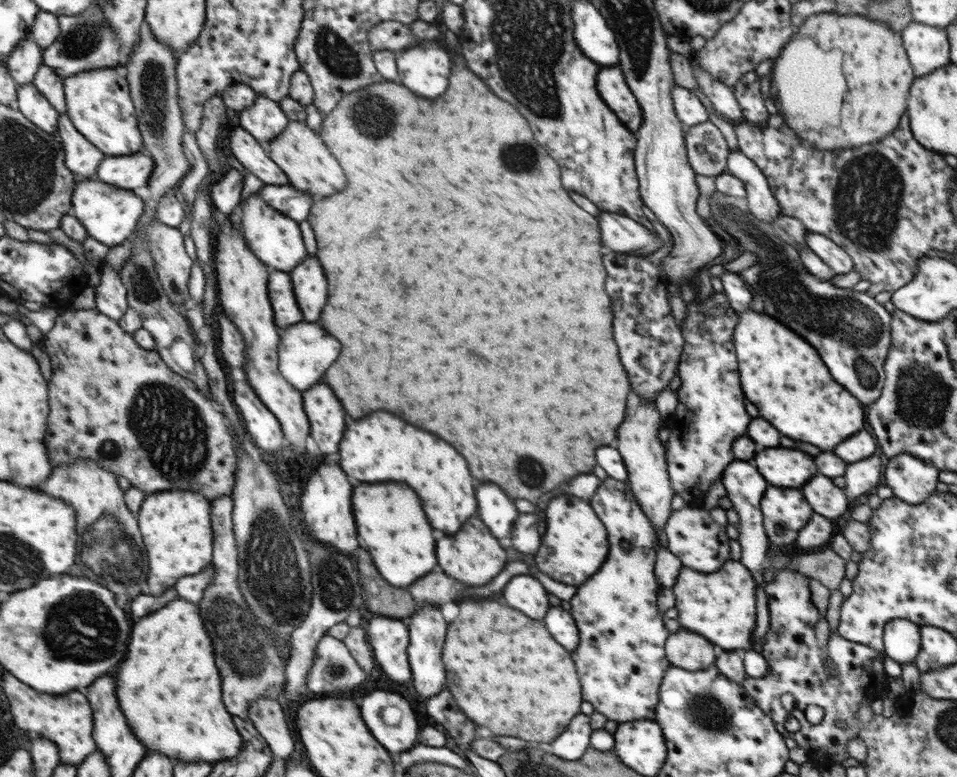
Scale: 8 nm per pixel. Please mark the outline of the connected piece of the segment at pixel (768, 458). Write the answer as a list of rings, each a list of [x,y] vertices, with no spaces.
[[[766,448],[756,454],[754,462],[758,472],[772,486],[800,488],[808,482],[808,478],[818,474],[814,458],[800,450],[788,448]]]

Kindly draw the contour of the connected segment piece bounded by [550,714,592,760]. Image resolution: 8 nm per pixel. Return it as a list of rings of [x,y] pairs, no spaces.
[[[580,714],[576,720],[572,720],[572,728],[560,736],[560,740],[554,740],[552,754],[564,758],[564,760],[578,760],[590,746],[590,718]]]

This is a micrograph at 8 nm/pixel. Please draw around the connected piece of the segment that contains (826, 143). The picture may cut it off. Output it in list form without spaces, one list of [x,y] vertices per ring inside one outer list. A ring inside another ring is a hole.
[[[830,12],[807,16],[794,37],[811,38],[822,49],[825,49],[825,45],[836,46],[846,54],[844,74],[852,100],[844,100],[842,122],[838,128],[828,128],[820,136],[812,136],[812,132],[808,132],[811,146],[828,148],[830,152],[836,148],[858,148],[865,144],[876,144],[896,130],[898,122],[902,122],[902,114],[906,112],[906,98],[911,92],[915,74],[901,33],[884,22],[872,22],[864,16],[840,16]]]

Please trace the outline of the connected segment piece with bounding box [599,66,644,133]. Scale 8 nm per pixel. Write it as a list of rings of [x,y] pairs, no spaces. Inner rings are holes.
[[[619,66],[605,67],[600,72],[599,92],[623,124],[633,133],[638,132],[643,126],[643,109],[627,83],[626,74]]]

